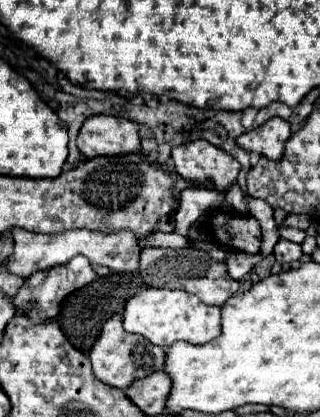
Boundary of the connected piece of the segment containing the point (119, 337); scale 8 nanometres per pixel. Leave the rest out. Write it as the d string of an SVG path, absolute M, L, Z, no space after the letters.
M121 313L113 315L109 321L105 321L93 349L89 351L89 357L93 363L95 377L117 389L127 389L133 381L159 371L161 365L165 363L165 351L161 347L149 345L141 335L125 333L125 329L121 325Z

